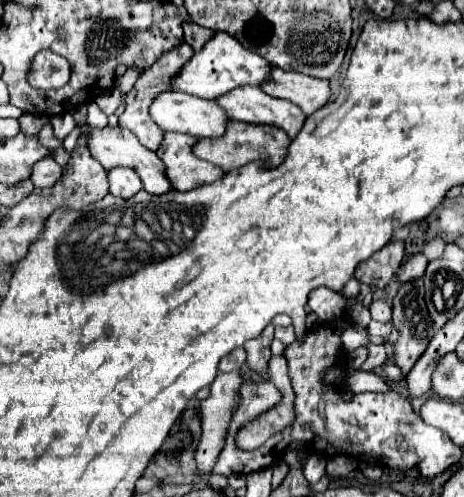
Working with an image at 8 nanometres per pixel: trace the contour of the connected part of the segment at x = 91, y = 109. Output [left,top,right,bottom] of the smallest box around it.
[86,101,108,126]

